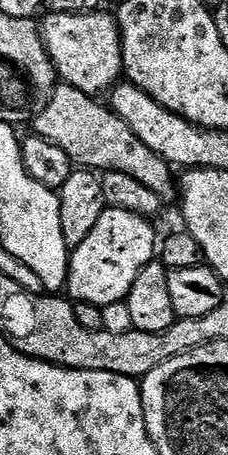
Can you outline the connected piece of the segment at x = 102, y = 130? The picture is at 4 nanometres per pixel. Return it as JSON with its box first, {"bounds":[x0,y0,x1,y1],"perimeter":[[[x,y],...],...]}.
{"bounds":[31,84,178,203],"perimeter":[[[67,84],[57,85],[50,96],[46,108],[38,112],[32,119],[31,129],[38,136],[50,140],[50,144],[58,144],[66,156],[70,156],[73,167],[103,172],[117,170],[126,172],[126,176],[134,176],[150,192],[154,192],[165,203],[175,203],[178,198],[178,182],[174,177],[173,167],[168,165],[158,152],[146,148],[138,135],[112,110],[111,105],[100,103],[99,97],[82,92]]]}

